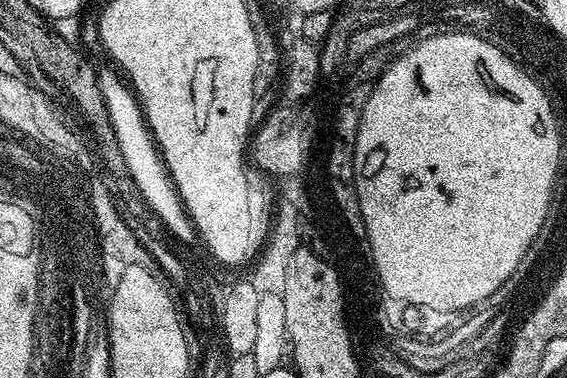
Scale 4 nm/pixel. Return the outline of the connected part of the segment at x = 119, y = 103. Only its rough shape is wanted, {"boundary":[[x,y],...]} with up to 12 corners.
{"boundary":[[114,70],[100,92],[128,172],[181,242],[196,228],[165,167],[144,109]]}

